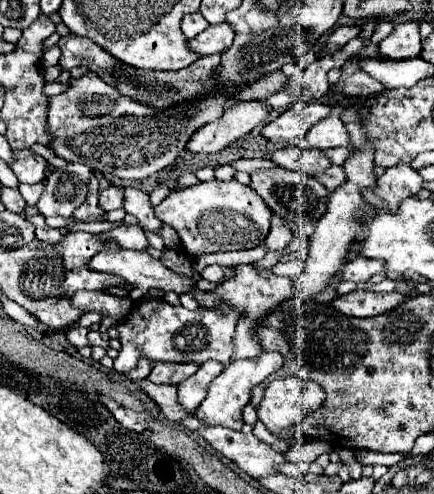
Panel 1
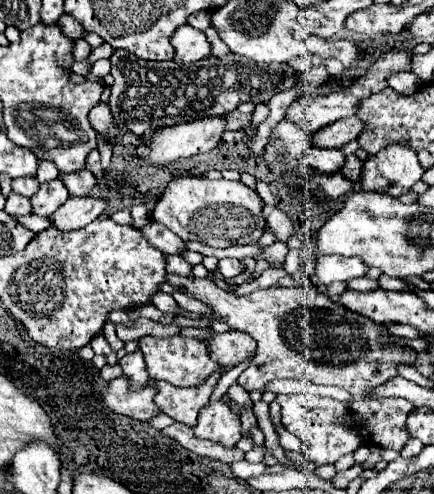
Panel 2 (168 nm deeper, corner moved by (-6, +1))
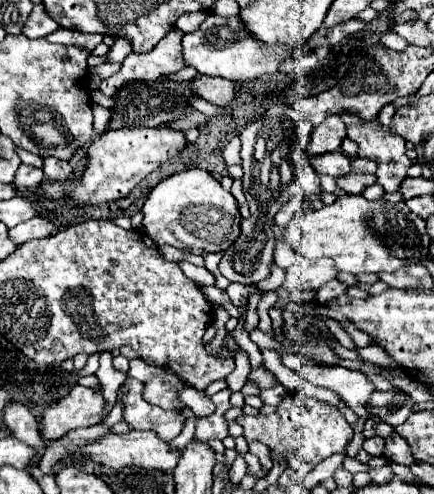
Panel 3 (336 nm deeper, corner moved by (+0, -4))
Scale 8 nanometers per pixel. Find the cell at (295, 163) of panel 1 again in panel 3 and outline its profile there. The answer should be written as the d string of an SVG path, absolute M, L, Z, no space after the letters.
M340 151L324 153L324 155L318 155L318 157L312 157L312 167L318 175L342 177L342 175L350 173L350 157L342 155Z

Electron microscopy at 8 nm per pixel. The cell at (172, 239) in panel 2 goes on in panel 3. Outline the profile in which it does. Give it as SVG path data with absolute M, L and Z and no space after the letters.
M180 261L178 265L182 267L184 275L186 275L186 277L190 277L192 281L196 281L196 285L200 285L200 287L210 287L210 285L214 285L214 283L216 283L214 273L212 273L212 271L208 271L206 267L196 267L196 265L188 263L188 261Z

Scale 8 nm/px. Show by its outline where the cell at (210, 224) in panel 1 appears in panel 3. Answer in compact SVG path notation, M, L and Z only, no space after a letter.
M196 167L186 169L160 181L148 195L144 207L144 227L156 245L172 245L178 249L204 249L220 253L228 249L240 235L240 211L232 193L224 191L220 181L208 171Z

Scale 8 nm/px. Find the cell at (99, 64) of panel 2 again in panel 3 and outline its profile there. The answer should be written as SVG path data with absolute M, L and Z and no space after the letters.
M118 37L116 45L112 45L110 53L108 53L108 63L122 63L128 55L132 53L132 45L130 45L130 39L126 41L126 37Z

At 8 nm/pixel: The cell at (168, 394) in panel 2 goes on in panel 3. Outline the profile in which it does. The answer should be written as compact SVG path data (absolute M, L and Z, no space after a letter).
M128 377L124 385L120 385L120 389L116 391L116 395L122 397L124 403L124 421L132 429L148 429L158 433L162 441L172 441L184 427L184 415L150 405L148 401L144 401L142 389L142 381Z

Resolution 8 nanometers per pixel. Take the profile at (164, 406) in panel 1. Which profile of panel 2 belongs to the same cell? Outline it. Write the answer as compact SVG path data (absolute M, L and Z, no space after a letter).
M124 376L110 382L110 386L104 392L104 402L110 410L120 412L124 416L136 418L136 420L150 420L158 416L156 404L152 404L152 396L156 396L156 388L152 384L146 384L138 390L132 390L128 380Z

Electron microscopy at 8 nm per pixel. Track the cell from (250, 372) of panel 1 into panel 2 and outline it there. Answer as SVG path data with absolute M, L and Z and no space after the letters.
M222 398L212 400L200 410L194 434L200 438L216 440L224 446L234 446L242 438L240 414L234 414L232 406Z

